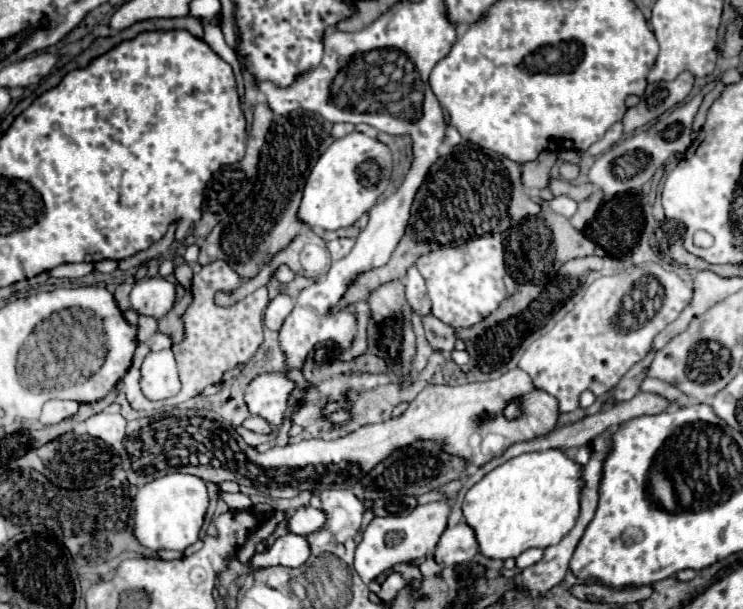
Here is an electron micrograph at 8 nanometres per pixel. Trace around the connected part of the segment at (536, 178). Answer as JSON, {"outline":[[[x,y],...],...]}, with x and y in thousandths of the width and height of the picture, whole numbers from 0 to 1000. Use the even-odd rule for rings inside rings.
{"outline":[[[734,246],[720,263],[707,266],[701,273],[704,276],[704,302],[709,309],[734,309],[739,299],[742,273],[747,269],[747,263],[750,263],[750,253]]]}

